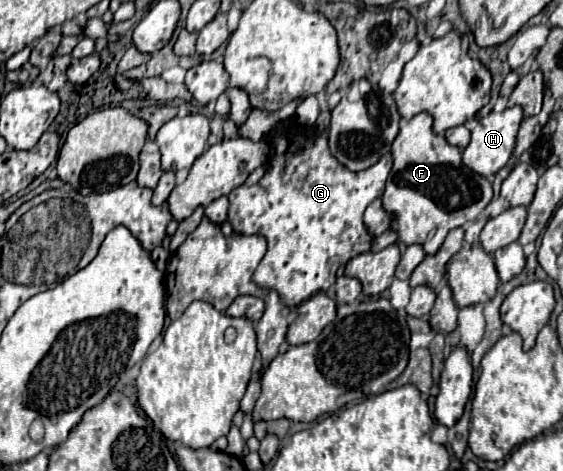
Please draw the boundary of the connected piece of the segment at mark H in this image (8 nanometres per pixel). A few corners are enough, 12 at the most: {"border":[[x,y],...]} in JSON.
{"border":[[522,107],[478,119],[462,163],[498,173],[514,151]]}

